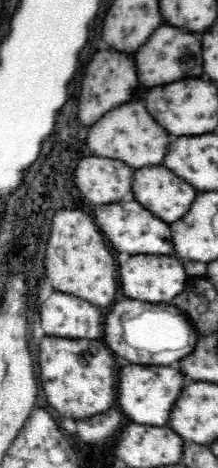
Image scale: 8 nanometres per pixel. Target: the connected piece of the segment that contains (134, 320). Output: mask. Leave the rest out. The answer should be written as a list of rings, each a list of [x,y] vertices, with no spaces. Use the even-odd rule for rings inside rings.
[[[118,301],[112,305],[104,321],[104,341],[118,355],[130,363],[152,363],[168,366],[188,355],[196,345],[196,330],[188,316],[174,304],[140,303],[140,301]]]

